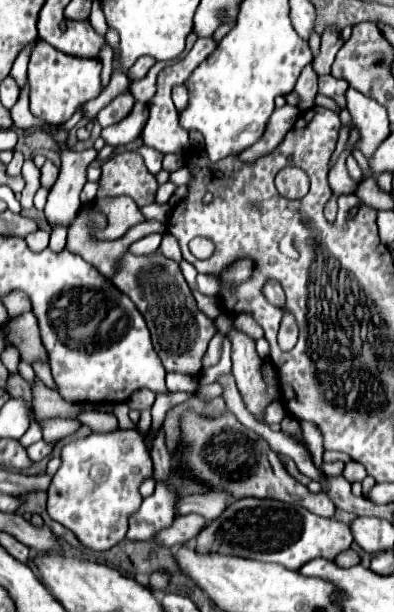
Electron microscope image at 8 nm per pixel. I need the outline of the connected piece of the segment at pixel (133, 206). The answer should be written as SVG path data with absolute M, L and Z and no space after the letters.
M127 196L97 198L93 206L107 218L105 228L95 228L95 232L91 232L91 236L97 240L117 240L127 232L127 228L145 220L137 204Z

